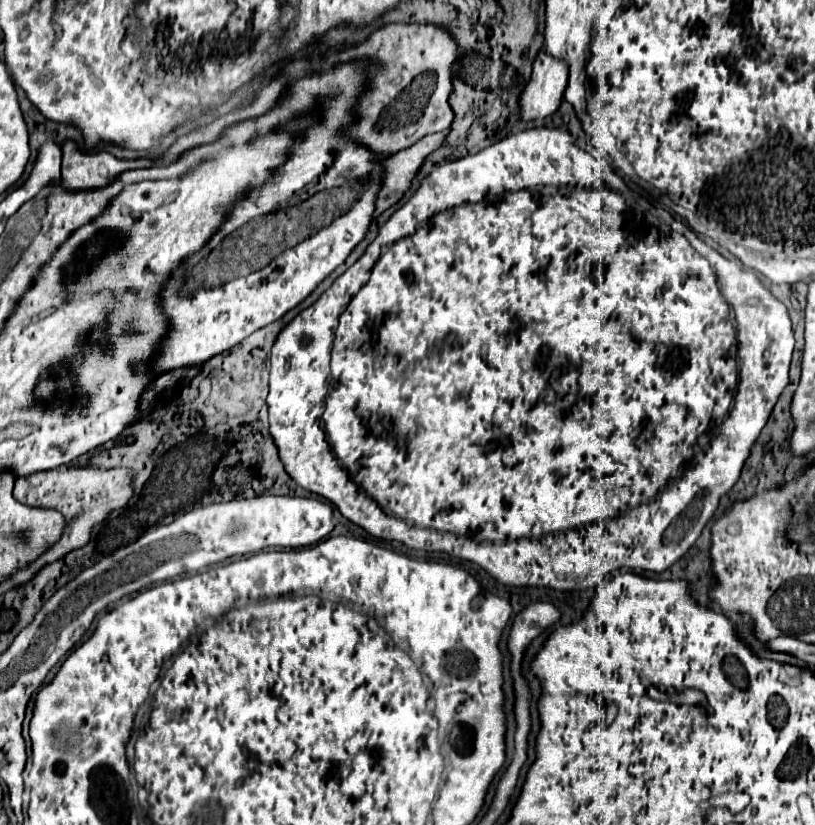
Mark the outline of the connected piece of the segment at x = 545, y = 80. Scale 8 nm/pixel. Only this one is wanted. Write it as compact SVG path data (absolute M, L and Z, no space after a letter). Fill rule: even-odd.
M544 49L532 63L532 79L520 97L522 119L544 119L552 115L568 85L568 65L564 59L552 57Z

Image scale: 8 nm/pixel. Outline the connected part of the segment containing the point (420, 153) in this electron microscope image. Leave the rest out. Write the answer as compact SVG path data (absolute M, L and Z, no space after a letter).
M440 131L440 133L426 135L420 141L416 141L412 147L402 149L400 153L396 153L390 159L384 161L386 181L382 185L382 193L378 195L378 205L376 205L374 217L380 215L382 211L386 211L390 205L398 203L404 197L404 193L412 185L412 179L416 177L418 169L422 167L424 159L446 143L448 133L450 131Z

